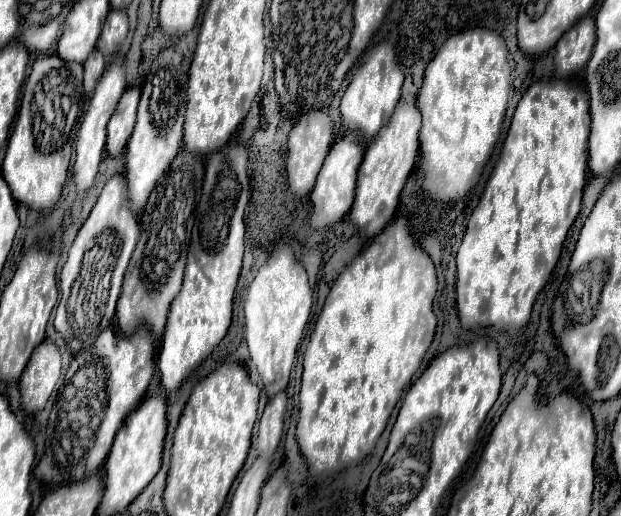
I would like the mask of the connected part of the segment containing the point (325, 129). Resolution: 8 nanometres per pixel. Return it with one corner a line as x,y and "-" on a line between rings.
315,110
311,114
305,114
293,126
289,134
289,156
287,156
287,180
293,196
303,198
313,190
315,178
331,148
331,142
333,142
333,122
327,110

